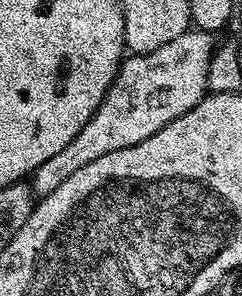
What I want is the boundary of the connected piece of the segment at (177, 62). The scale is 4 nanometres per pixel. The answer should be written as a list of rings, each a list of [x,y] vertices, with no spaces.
[[[191,30],[180,34],[180,38],[172,38],[172,42],[160,46],[160,50],[127,55],[104,102],[100,102],[96,114],[88,118],[84,130],[80,130],[60,154],[52,154],[48,162],[36,166],[28,180],[30,191],[38,198],[52,194],[52,190],[57,190],[71,174],[76,174],[80,166],[88,166],[88,162],[96,162],[96,158],[104,158],[104,154],[136,146],[136,142],[152,138],[156,130],[164,130],[168,122],[192,110],[192,106],[207,95],[208,66],[215,47],[215,33]]]

